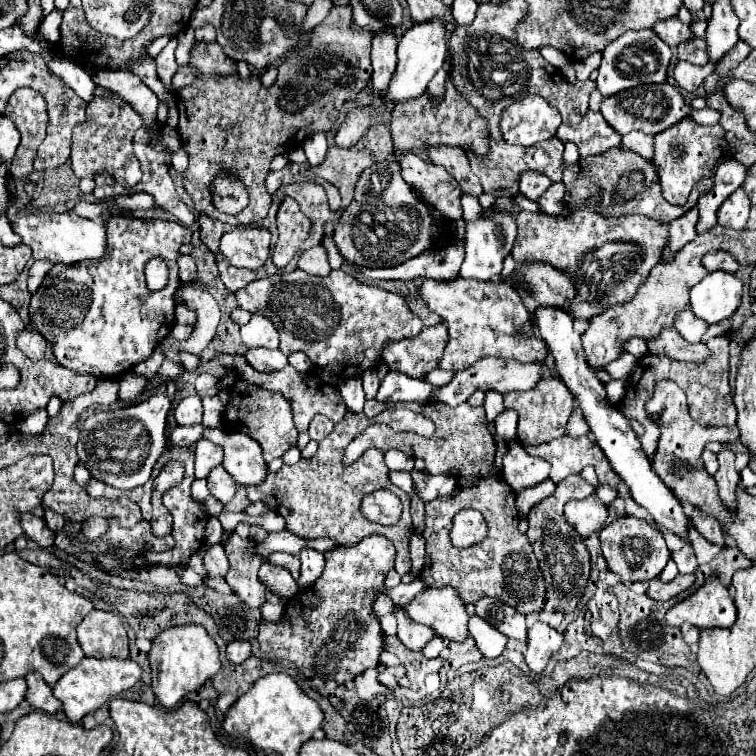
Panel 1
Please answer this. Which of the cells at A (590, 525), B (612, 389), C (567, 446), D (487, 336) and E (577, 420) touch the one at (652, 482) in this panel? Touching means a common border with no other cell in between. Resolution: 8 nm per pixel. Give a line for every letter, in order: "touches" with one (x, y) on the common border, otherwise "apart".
A: apart
B: touches (607, 396)
C: touches (605, 456)
D: touches (542, 340)
E: touches (584, 419)

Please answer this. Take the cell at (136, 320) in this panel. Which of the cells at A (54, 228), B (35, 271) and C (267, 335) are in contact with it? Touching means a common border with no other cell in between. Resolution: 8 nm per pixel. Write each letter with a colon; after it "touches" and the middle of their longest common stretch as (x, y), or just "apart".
A: touches (90, 258)
B: touches (42, 279)
C: apart

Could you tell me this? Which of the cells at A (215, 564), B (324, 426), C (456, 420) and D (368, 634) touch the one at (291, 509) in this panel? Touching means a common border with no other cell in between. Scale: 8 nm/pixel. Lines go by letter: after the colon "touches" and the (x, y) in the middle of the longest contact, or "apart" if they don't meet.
A: apart
B: touches (328, 434)
C: touches (391, 430)
D: touches (376, 534)

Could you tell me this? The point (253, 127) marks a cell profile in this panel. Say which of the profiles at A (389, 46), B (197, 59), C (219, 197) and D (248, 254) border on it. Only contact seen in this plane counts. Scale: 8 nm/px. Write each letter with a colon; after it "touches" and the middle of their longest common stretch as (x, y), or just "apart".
A: touches (370, 57)
B: touches (217, 74)
C: touches (237, 178)
D: touches (243, 226)

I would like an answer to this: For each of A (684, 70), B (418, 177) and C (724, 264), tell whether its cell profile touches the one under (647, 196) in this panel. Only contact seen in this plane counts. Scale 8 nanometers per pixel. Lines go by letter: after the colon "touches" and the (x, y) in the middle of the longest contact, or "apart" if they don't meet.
A: apart
B: apart
C: apart

